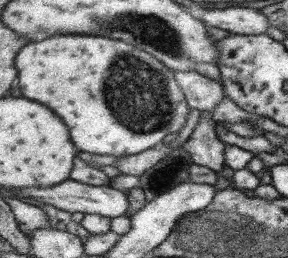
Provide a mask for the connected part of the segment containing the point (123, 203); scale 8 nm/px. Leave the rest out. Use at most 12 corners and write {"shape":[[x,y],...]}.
{"shape":[[66,181],[22,189],[60,209],[122,217],[126,189]]}

